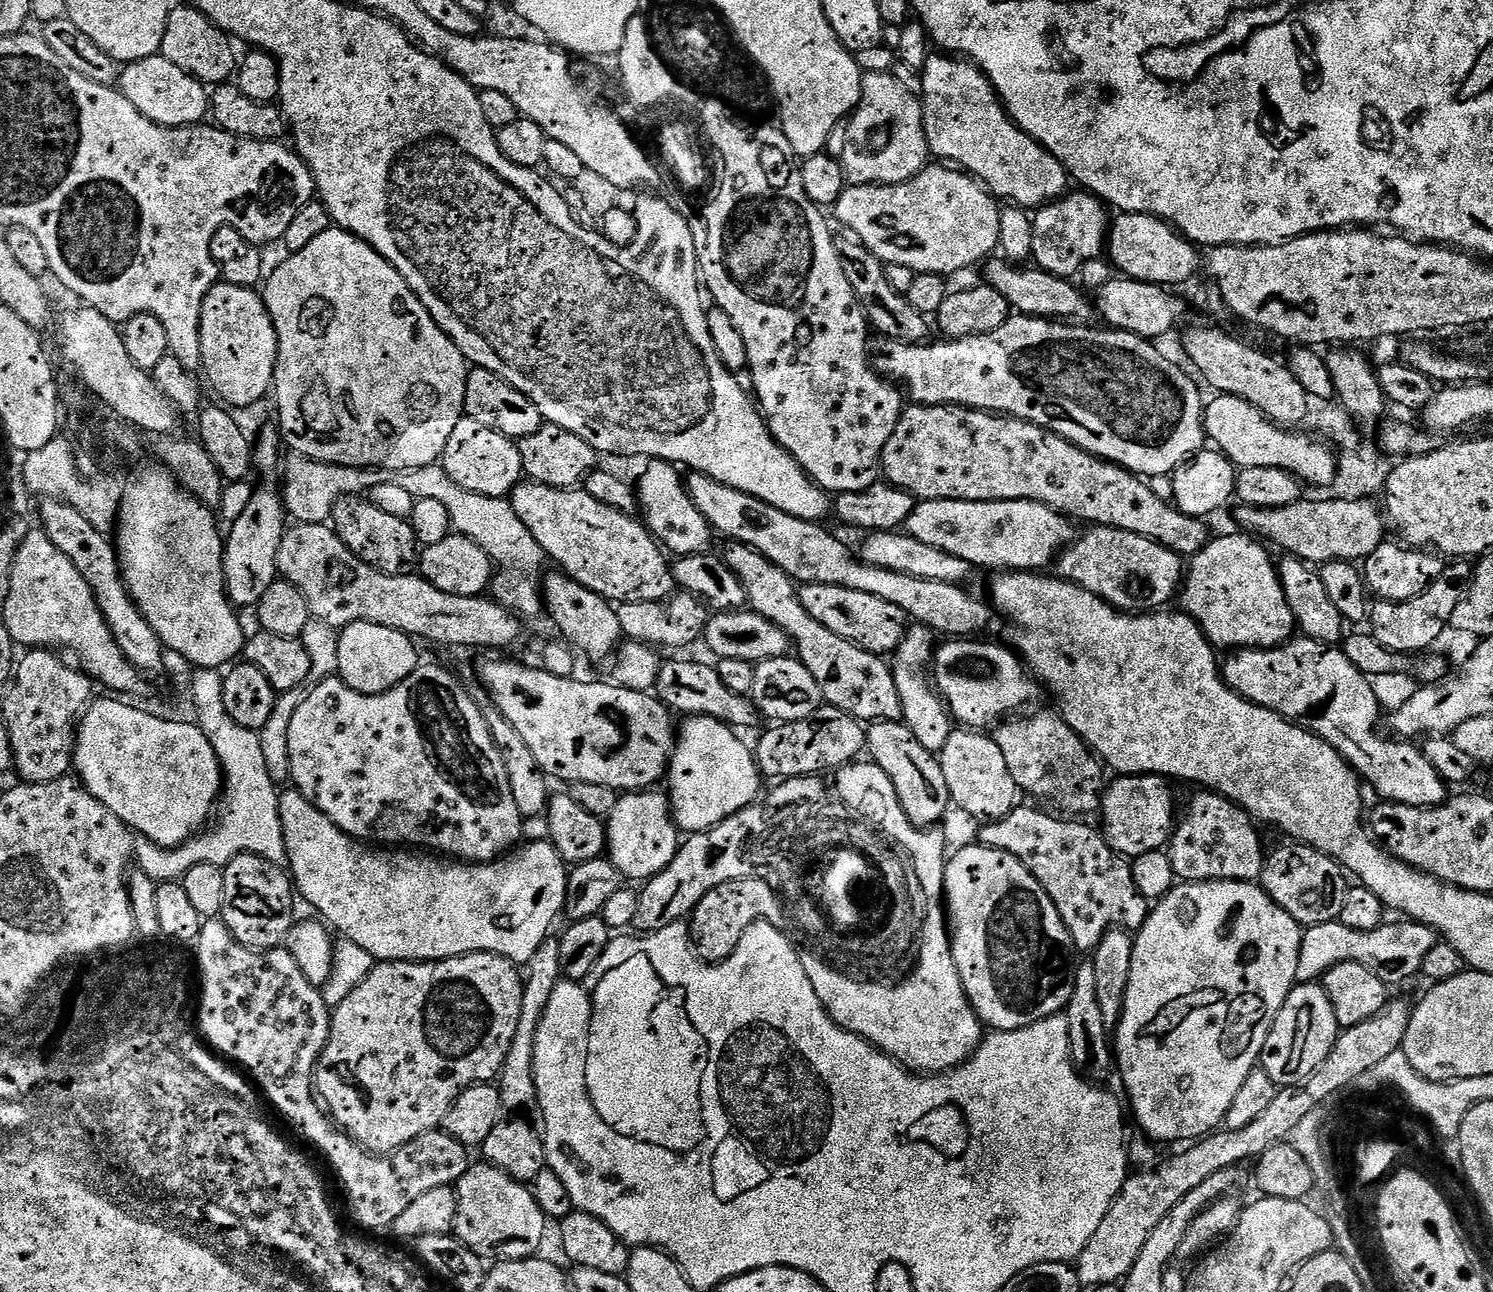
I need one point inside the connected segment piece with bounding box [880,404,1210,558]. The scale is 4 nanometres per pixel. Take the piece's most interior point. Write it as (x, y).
(938, 451)

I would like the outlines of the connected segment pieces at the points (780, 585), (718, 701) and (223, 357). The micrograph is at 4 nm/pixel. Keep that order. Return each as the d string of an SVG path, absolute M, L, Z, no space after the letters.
M732 542L727 546L729 548L722 553L722 560L744 587L751 611L774 622L774 626L788 635L795 655L804 663L806 670L814 674L814 682L818 682L825 701L831 707L861 722L903 721L902 698L898 698L894 671L887 659L862 650L857 644L846 642L846 638L838 638L838 634L830 634L822 622L814 622L814 618L810 618L810 614L806 614L802 607L792 577L774 566L763 554L747 548L745 544Z
M672 660L669 664L668 661L661 663L654 692L673 713L684 712L685 717L709 716L736 730L748 728L758 720L756 705L749 697L734 694L734 690L726 690L726 682L722 682L711 663L699 664L696 660Z
M215 284L202 306L200 341L202 372L208 375L225 405L233 409L248 408L267 392L269 395L276 374L276 331L264 297L256 288Z

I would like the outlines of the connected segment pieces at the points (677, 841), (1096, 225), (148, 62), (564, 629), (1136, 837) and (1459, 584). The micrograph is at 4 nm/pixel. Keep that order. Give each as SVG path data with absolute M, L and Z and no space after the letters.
M641 790L639 792L629 792L621 795L618 806L606 818L606 831L608 833L608 847L606 849L607 859L618 869L621 877L639 882L647 882L652 877L658 875L676 856L682 843L681 833L678 831L676 822L672 818L670 800L667 795L664 796L660 790Z
M1087 190L1069 191L1059 200L1044 205L1035 213L1032 221L1032 260L1035 267L1055 276L1072 278L1086 262L1101 259L1105 255L1106 241L1110 233L1110 216L1108 218L1107 211L1109 212L1109 209L1105 201Z
M159 54L123 65L118 76L118 88L141 114L167 128L199 125L203 121L200 119L210 112L209 89Z
M552 570L552 573L546 576L542 580L542 604L546 612L552 615L557 630L561 632L557 633L571 644L577 653L585 652L592 660L611 661L622 643L620 623L613 601L594 594L594 590L571 580L559 570Z
M1121 776L1102 793L1102 831L1108 844L1125 858L1159 852L1172 832L1172 792L1163 776Z
M1460 558L1449 563L1444 573L1418 598L1406 602L1390 602L1377 599L1370 608L1370 634L1384 648L1405 654L1424 654L1452 622L1454 610L1464 601L1468 588L1472 585L1474 568L1467 559Z

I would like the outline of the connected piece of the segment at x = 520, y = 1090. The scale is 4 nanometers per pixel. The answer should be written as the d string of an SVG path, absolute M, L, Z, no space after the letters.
M549 938L538 946L534 958L526 965L526 979L522 994L522 1014L518 1018L518 1030L514 1030L514 1042L506 1054L504 1067L500 1069L498 1087L500 1089L500 1117L498 1126L490 1130L490 1138L482 1146L483 1159L500 1168L507 1176L521 1182L531 1182L546 1166L544 1159L544 1134L541 1128L540 1099L536 1089L534 1072L534 1044L538 1026L546 1014L546 1006L554 990L560 984L564 967L560 941Z

